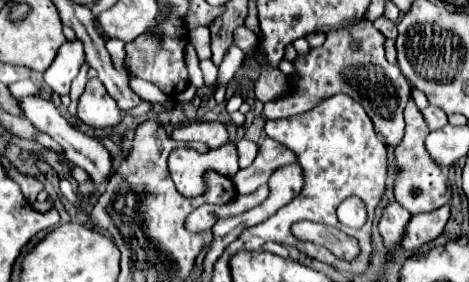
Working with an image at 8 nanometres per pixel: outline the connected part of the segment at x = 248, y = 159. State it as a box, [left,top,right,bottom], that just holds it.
[236,140,258,168]

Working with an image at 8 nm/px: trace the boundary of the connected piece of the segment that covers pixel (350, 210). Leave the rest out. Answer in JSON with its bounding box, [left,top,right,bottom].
[338,198,360,228]

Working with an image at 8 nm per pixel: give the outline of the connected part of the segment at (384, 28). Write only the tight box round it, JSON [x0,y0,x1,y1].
[374,16,396,38]

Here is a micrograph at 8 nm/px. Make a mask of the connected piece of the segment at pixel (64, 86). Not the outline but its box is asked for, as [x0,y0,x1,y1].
[44,40,84,96]

